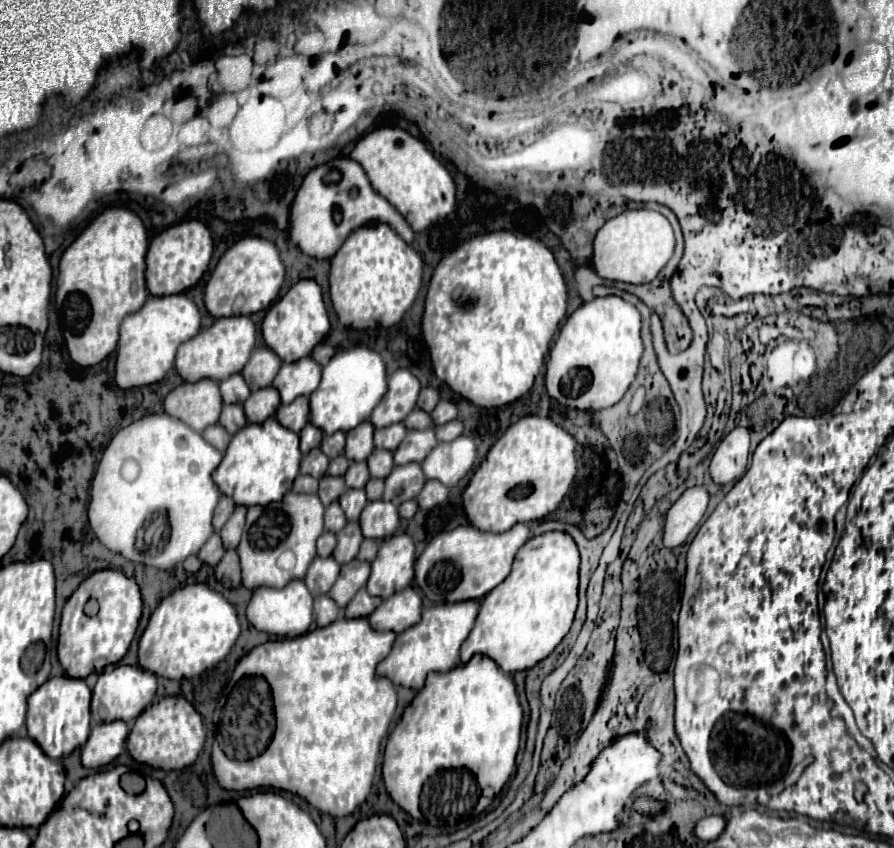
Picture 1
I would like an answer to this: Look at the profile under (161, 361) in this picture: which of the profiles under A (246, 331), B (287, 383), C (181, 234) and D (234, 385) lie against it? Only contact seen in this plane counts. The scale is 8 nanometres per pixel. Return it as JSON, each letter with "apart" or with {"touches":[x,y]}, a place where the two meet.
{"A":{"touches":[182,344]},"B":"apart","C":{"touches":[166,294]},"D":"apart"}

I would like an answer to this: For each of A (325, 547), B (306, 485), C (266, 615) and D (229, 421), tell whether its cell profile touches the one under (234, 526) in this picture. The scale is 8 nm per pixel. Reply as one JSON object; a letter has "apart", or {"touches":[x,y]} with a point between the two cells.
{"A":"apart","B":"apart","C":"apart","D":"apart"}

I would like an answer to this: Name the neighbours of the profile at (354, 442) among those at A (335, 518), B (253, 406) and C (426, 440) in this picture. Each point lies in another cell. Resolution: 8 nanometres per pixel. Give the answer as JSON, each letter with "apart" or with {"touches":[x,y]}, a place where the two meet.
{"A":"apart","B":"apart","C":"apart"}

